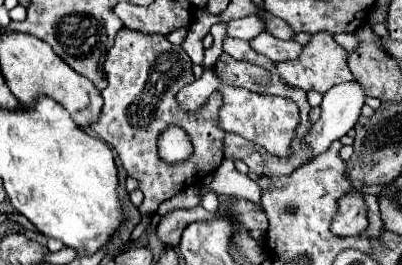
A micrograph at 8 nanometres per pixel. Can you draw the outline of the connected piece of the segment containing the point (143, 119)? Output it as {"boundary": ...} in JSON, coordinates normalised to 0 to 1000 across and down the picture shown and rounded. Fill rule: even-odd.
{"boundary":[[[301,109],[256,238],[266,328],[256,336],[256,404],[246,449],[221,487],[291,570],[306,638],[346,683],[361,751],[346,774],[351,804],[386,804],[391,781],[440,736],[450,713],[500,683],[555,615],[555,494],[540,479],[540,419],[550,411],[550,351],[530,351],[510,404],[485,426],[450,419],[440,351],[485,306],[470,208],[425,170],[410,132],[351,132]],[[410,472],[445,472],[485,540],[485,577],[470,608],[440,630],[410,630],[391,592],[391,509]]]}

